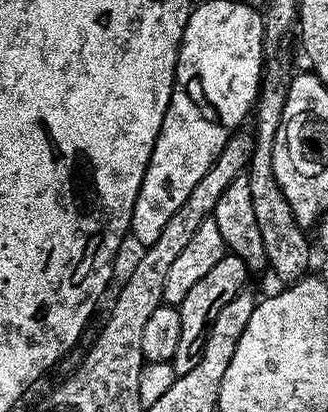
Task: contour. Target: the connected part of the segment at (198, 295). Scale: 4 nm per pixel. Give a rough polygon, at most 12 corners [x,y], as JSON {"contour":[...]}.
{"contour":[[226,252],[187,292],[174,375],[199,364],[205,333],[251,271]]}

